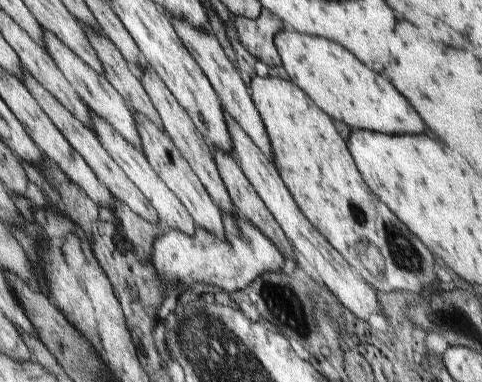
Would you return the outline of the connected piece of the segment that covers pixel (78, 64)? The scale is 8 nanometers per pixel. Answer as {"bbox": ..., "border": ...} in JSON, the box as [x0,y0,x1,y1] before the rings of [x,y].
{"bbox":[45,30,142,151],"border":[[[46,30],[45,40],[50,55],[57,61],[60,69],[69,77],[76,86],[78,93],[87,101],[94,114],[105,118],[114,130],[122,134],[137,150],[142,151],[141,139],[136,129],[132,109],[127,105],[125,99],[110,85],[104,74],[98,73],[89,63],[86,63],[69,45],[66,45],[54,32]]]}

